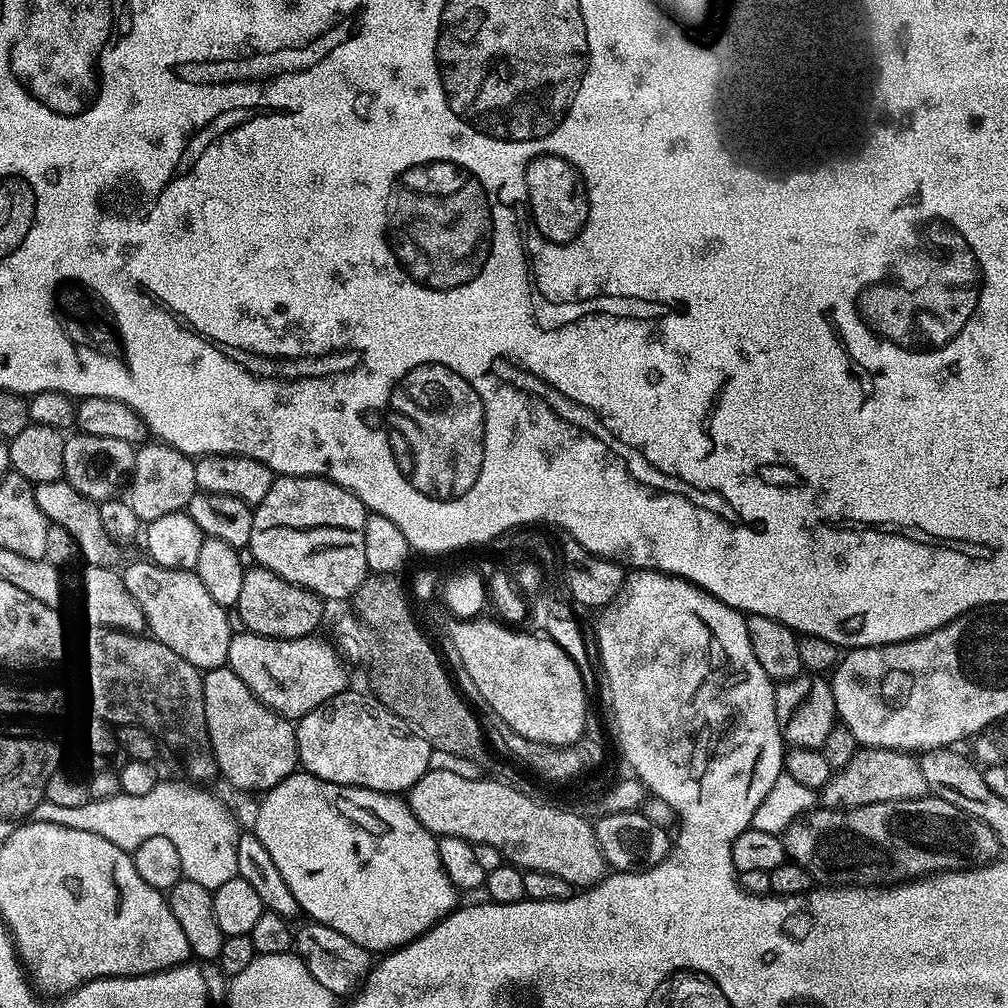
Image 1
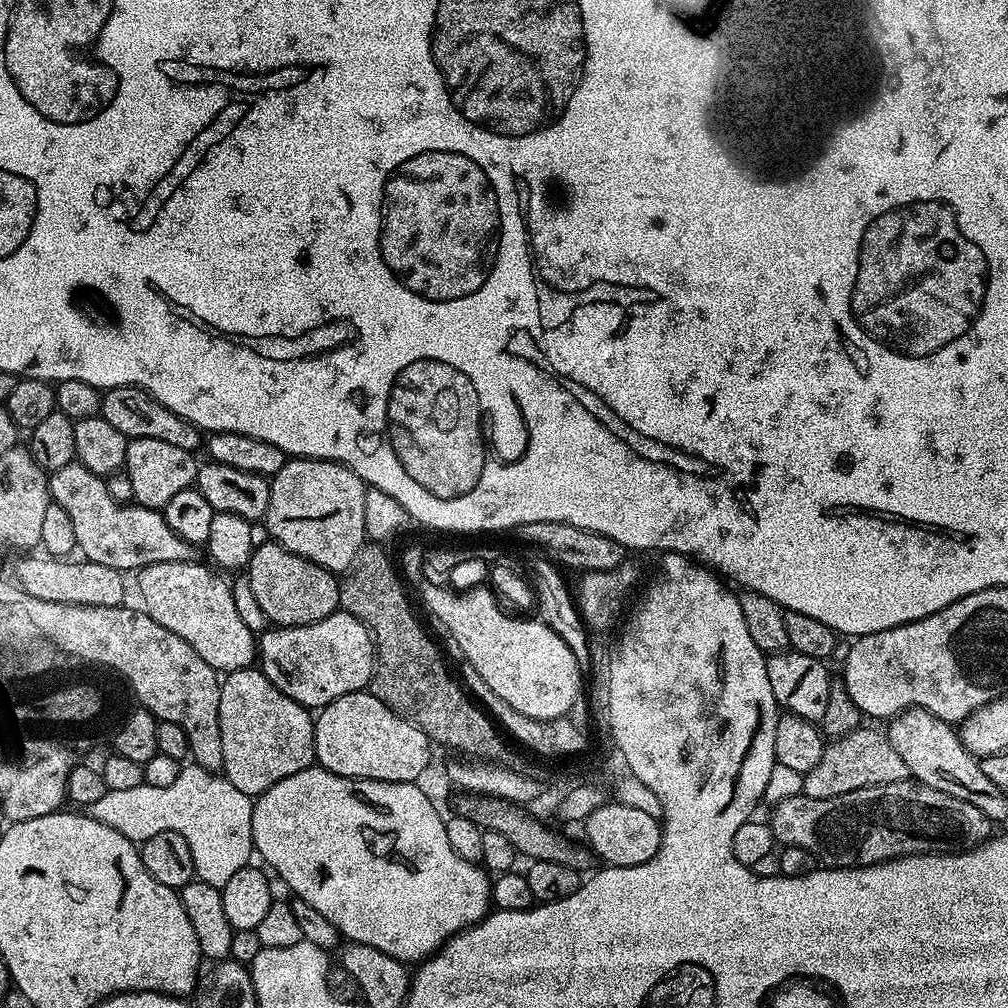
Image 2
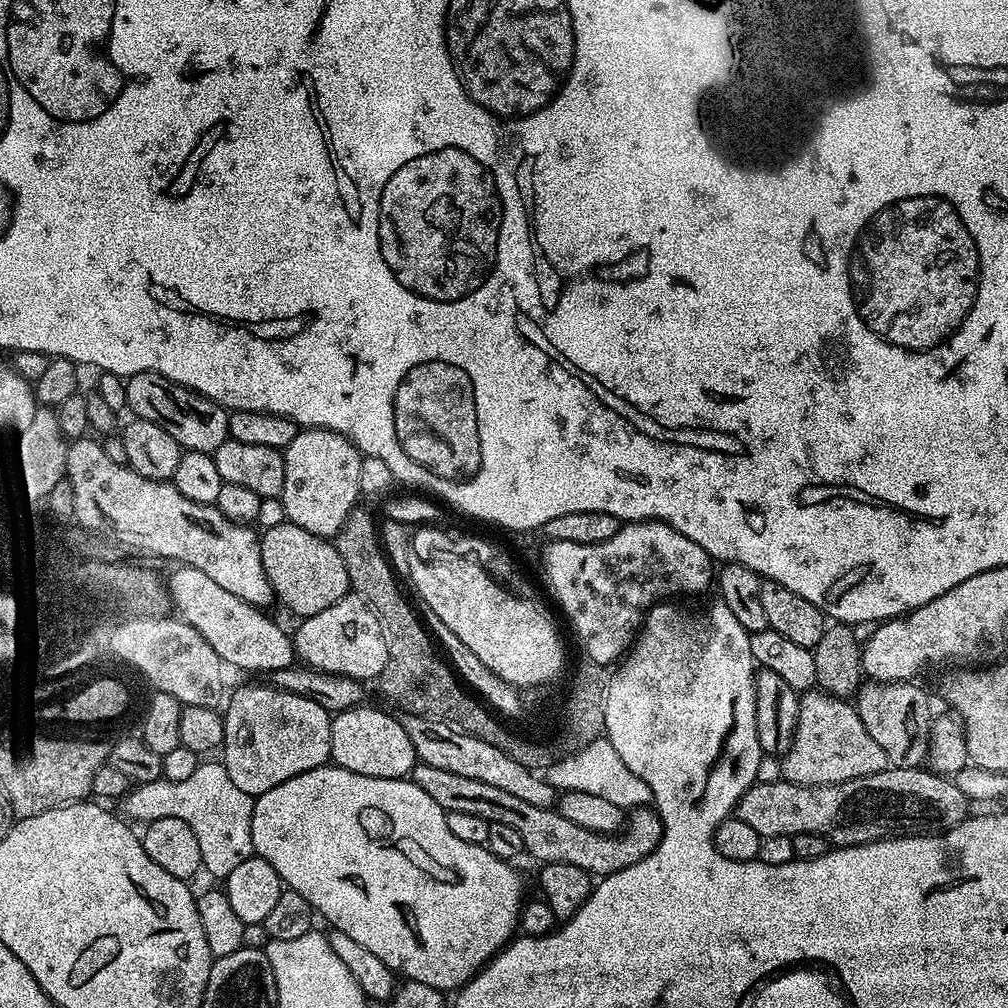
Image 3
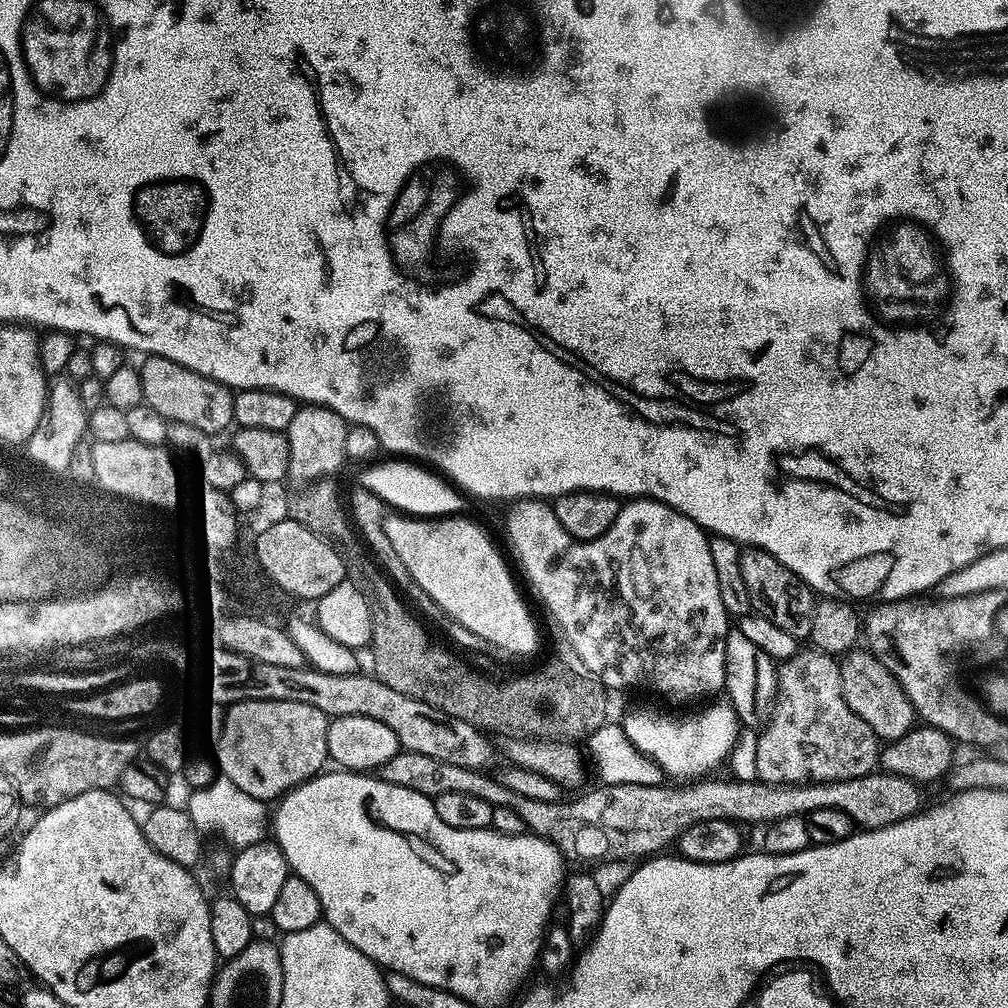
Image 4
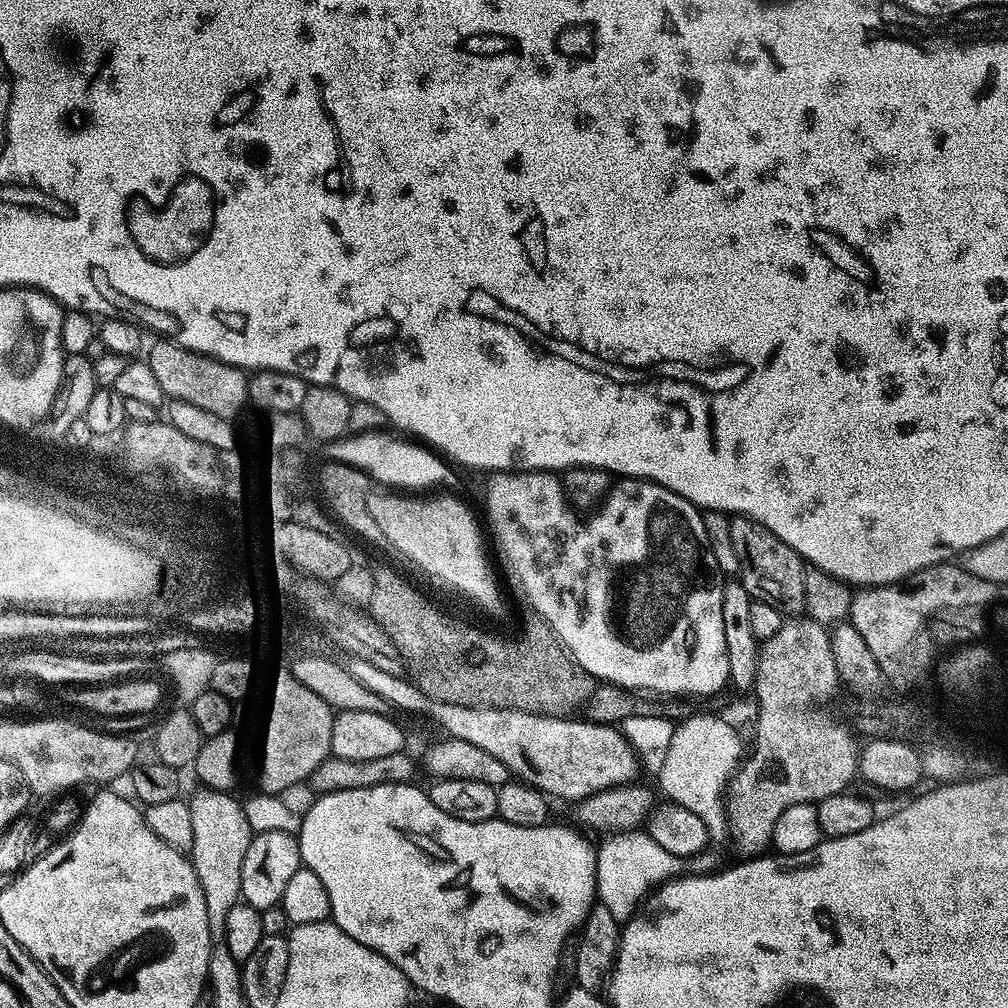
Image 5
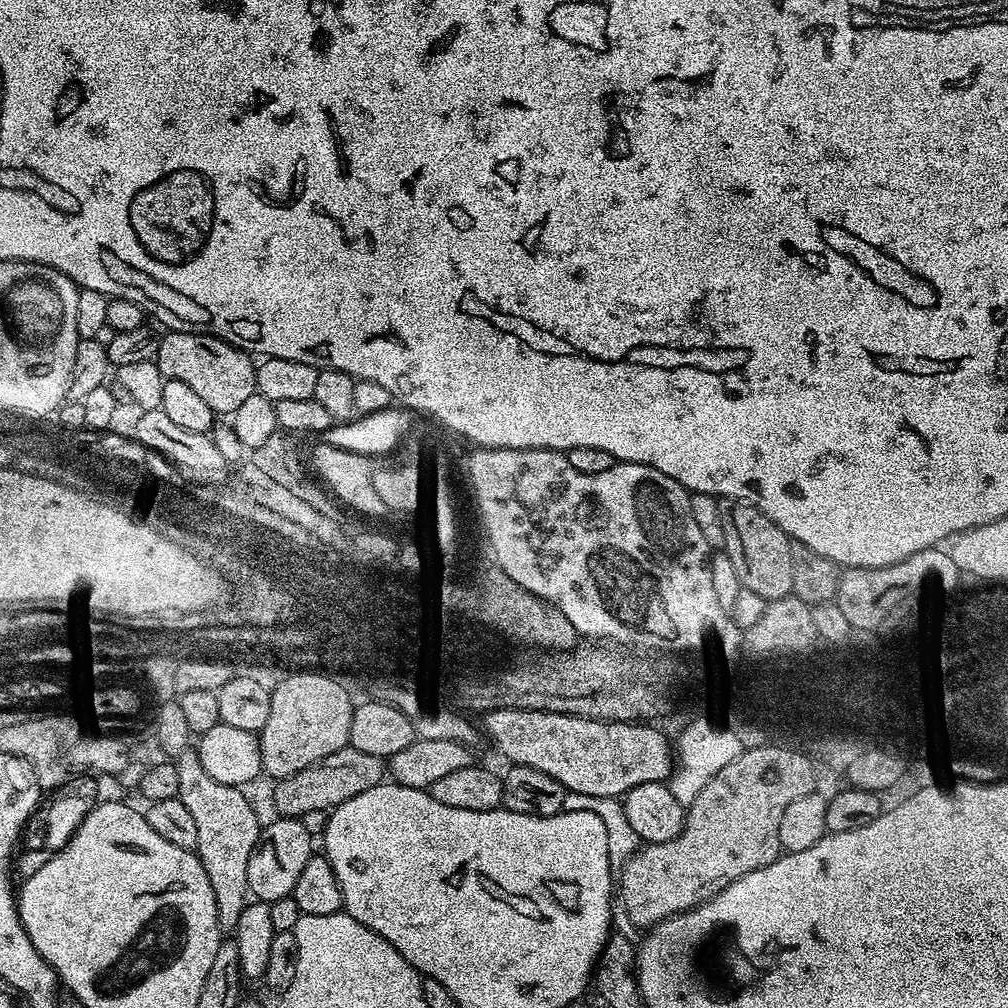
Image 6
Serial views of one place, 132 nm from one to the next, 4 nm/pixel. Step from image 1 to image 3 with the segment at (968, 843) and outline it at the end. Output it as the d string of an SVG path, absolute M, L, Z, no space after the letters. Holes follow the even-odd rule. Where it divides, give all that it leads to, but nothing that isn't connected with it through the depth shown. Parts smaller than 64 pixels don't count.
M889 766L878 774L847 780L841 784L806 786L792 784L783 778L774 782L755 783L735 801L735 819L746 822L762 838L766 836L793 836L814 834L827 840L829 845L849 848L869 844L875 840L890 840L894 836L935 836L949 832L969 815L970 801L958 790L955 779L939 775L927 767L898 768Z

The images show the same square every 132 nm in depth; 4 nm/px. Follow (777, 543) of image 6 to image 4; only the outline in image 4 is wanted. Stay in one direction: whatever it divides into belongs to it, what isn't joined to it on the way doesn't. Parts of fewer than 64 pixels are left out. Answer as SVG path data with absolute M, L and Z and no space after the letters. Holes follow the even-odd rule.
M745 547L740 554L742 562L742 579L746 582L746 590L750 590L753 609L759 615L770 618L774 626L786 630L786 634L794 634L798 642L809 639L811 626L814 625L815 608L818 603L817 593L813 592L803 580L798 578L774 554L761 548Z

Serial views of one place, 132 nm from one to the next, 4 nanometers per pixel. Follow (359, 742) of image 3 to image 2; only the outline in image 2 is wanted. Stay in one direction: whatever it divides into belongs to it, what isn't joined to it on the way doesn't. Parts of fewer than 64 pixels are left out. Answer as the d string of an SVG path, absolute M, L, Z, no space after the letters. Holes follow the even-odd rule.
M368 690L346 694L315 713L314 750L315 763L327 772L355 780L403 784L421 779L433 751L426 733L394 714Z

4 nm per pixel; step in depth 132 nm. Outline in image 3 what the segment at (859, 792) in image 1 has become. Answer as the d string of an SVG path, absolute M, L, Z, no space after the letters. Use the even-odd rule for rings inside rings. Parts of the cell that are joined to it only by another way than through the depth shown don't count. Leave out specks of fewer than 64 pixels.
M809 690L799 697L798 726L790 750L780 760L783 779L792 784L818 786L841 784L854 778L878 774L889 767L886 752L874 742L855 707L847 699L821 690Z

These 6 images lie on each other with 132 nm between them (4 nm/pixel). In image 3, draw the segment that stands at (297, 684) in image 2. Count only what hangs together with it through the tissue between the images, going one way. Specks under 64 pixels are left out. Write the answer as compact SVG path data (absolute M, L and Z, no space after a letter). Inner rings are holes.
M349 594L334 606L318 610L318 614L305 616L296 632L291 633L295 659L305 668L335 676L354 678L361 682L375 681L386 666L386 638L380 620L362 597Z

